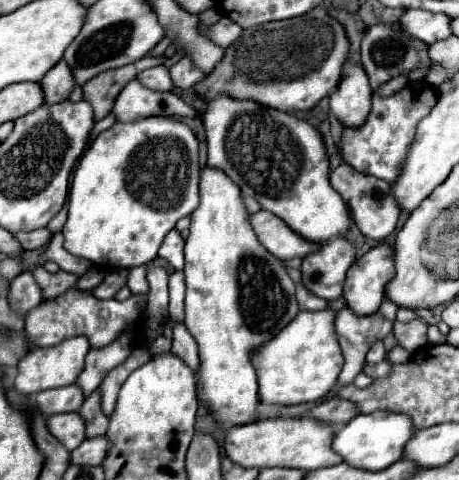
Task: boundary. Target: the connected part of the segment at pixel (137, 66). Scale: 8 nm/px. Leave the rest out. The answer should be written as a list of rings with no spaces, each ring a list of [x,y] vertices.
[[[145,56],[125,68],[115,68],[113,72],[101,72],[101,76],[95,76],[89,80],[89,84],[83,86],[85,100],[93,106],[95,110],[95,120],[103,120],[111,110],[113,110],[113,100],[125,88],[127,82],[131,82],[139,72],[163,64],[167,58],[163,56]]]

